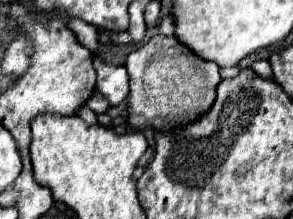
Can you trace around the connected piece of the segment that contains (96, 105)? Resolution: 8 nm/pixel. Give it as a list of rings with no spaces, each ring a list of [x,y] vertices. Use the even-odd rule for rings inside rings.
[[[94,92],[92,96],[90,96],[90,100],[86,102],[86,106],[92,110],[92,112],[96,112],[96,114],[102,114],[102,112],[106,112],[110,106],[106,104],[106,100],[102,100],[102,96],[98,96],[98,92]]]

